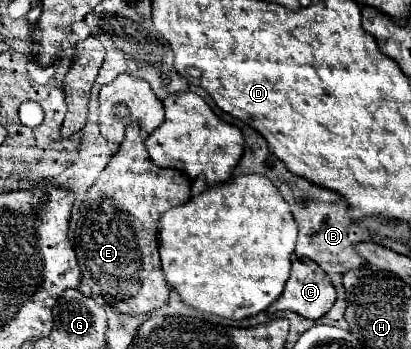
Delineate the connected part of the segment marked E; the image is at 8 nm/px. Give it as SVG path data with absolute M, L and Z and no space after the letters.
M130 124L126 128L126 138L120 144L120 150L110 158L94 186L86 192L86 198L80 206L80 216L76 220L72 246L76 252L82 278L92 288L94 296L110 300L112 306L124 314L148 314L168 302L170 286L166 284L160 256L158 256L158 220L172 206L184 204L190 200L190 178L174 168L158 168L144 148L140 138L140 126Z

